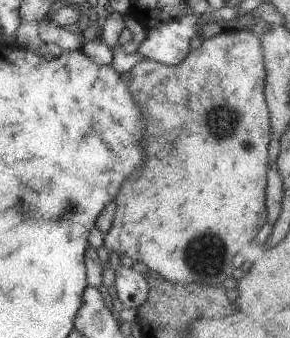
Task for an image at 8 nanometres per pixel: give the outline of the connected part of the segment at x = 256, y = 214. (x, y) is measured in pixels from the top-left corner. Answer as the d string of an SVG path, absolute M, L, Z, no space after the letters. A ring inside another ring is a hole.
M249 27L233 31L223 30L213 37L204 39L201 46L192 49L181 63L168 66L147 58L141 59L130 71L131 80L129 91L133 95L133 101L137 103L141 117L145 119L145 131L141 139L141 147L145 151L145 157L149 157L141 169L125 183L121 185L115 201L117 204L116 213L113 215L113 223L108 225L108 232L104 236L104 245L109 253L117 253L119 257L127 256L134 263L143 263L151 271L156 271L161 277L175 285L189 285L189 283L202 283L203 285L217 285L223 279L227 279L233 273L231 259L239 253L239 249L249 243L265 223L267 211L265 211L265 187L267 187L267 145L273 138L271 132L271 121L265 98L266 67L263 59L263 47L259 34ZM213 237L223 239L223 243L213 243Z

